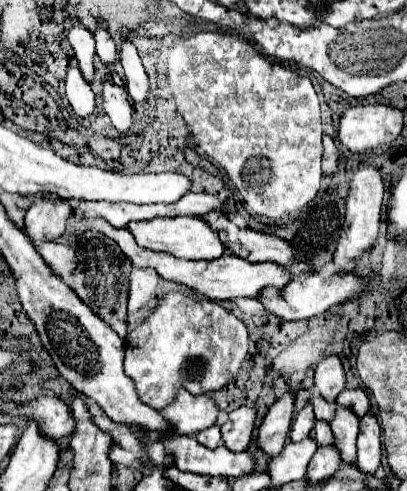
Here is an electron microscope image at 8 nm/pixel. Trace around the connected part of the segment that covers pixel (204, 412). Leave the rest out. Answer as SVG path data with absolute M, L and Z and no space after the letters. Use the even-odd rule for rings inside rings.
M180 390L170 406L158 410L170 424L170 430L178 436L192 436L216 422L218 406L208 396L192 396L188 390Z

